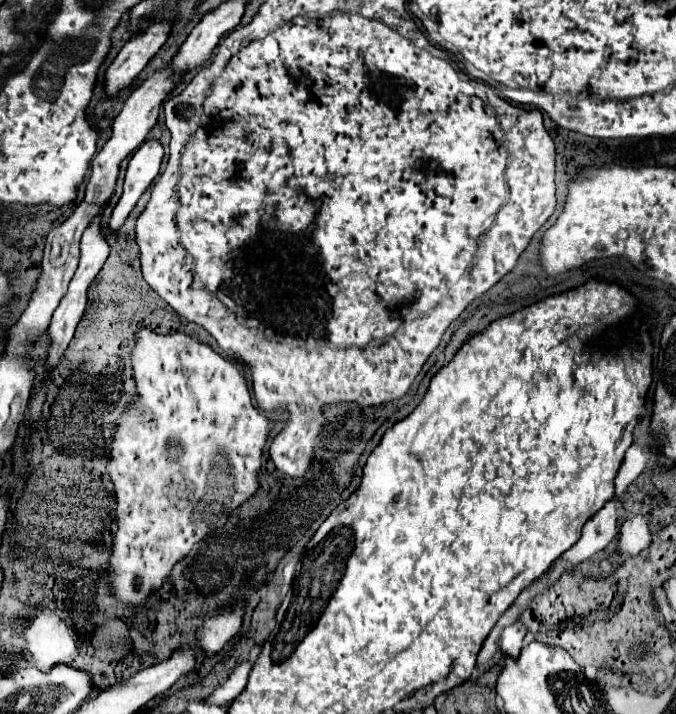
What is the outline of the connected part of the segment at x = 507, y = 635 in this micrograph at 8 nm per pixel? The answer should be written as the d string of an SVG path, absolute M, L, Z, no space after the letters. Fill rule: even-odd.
M515 621L513 625L505 627L505 631L501 635L501 655L505 659L517 659L519 657L525 633L527 633L527 629L521 621Z

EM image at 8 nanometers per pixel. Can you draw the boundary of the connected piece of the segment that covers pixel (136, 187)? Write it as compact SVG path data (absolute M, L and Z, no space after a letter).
M147 139L143 145L139 145L139 149L131 157L127 173L125 173L123 197L119 199L119 203L113 209L111 219L109 219L109 227L113 231L117 231L125 223L127 215L131 213L131 209L135 207L135 203L143 195L143 191L159 175L161 161L163 161L163 147L157 139Z

